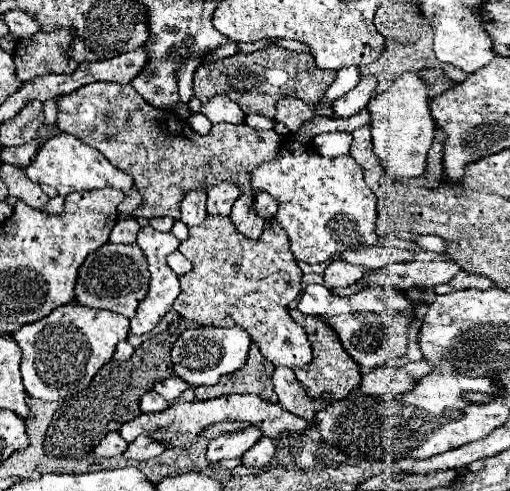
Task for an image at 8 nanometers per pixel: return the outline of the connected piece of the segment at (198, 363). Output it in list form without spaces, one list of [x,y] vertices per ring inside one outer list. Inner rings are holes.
[[[197,326],[185,330],[171,350],[175,364],[175,374],[191,386],[213,386],[221,376],[235,372],[247,362],[251,338],[243,328],[217,328],[217,326]]]

